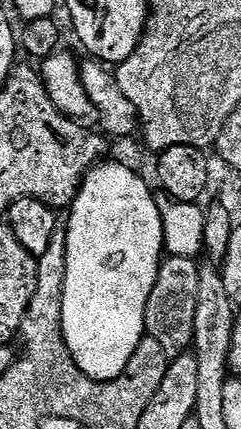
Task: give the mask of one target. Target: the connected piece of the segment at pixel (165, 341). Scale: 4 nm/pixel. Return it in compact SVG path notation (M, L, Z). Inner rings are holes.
M166 255L155 278L155 290L147 298L145 331L155 338L168 356L183 356L190 351L195 334L195 305L199 303L199 264L194 258Z

